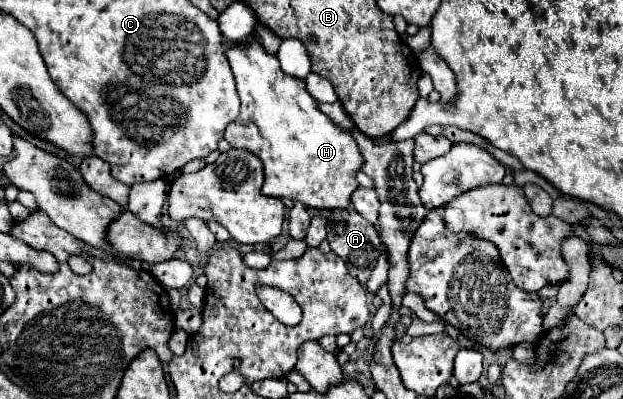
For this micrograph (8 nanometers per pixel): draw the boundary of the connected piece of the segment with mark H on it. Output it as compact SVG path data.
M259 41L249 45L235 45L227 51L231 71L237 81L237 93L241 97L241 115L225 129L225 139L231 147L247 149L263 161L265 183L261 193L269 197L289 197L311 209L349 209L351 195L359 187L355 173L363 165L363 157L351 133L335 125L327 115L317 109L315 99L305 91L305 81L283 75L279 61L267 55Z

